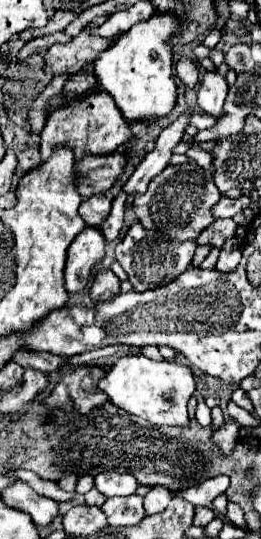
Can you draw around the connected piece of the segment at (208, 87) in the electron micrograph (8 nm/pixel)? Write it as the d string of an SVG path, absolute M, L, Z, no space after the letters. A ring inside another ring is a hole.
M205 71L197 89L197 107L219 119L227 97L227 81L219 71Z

